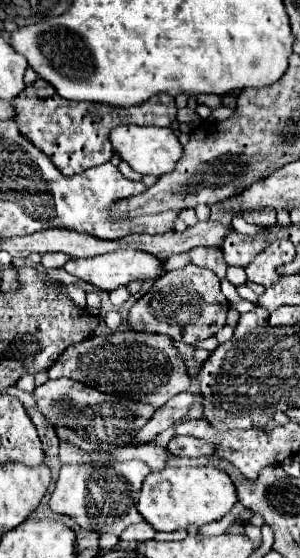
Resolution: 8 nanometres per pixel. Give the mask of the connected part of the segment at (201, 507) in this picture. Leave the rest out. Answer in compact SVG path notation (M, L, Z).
M166 467L164 471L146 477L140 491L138 511L156 531L176 531L218 521L236 501L236 489L230 477L216 467Z

